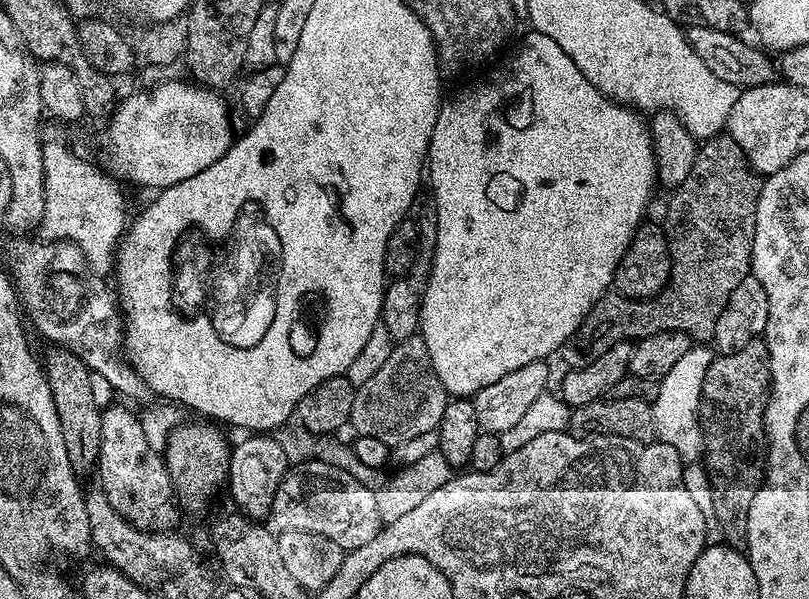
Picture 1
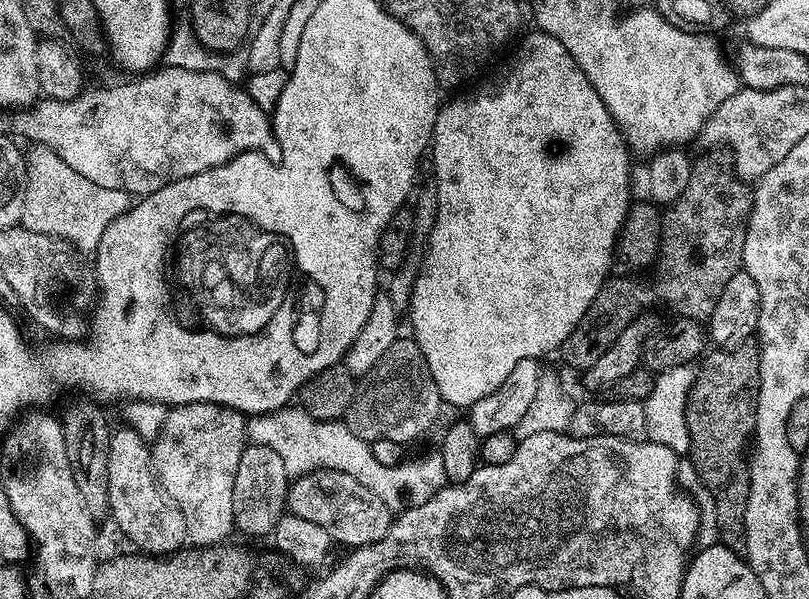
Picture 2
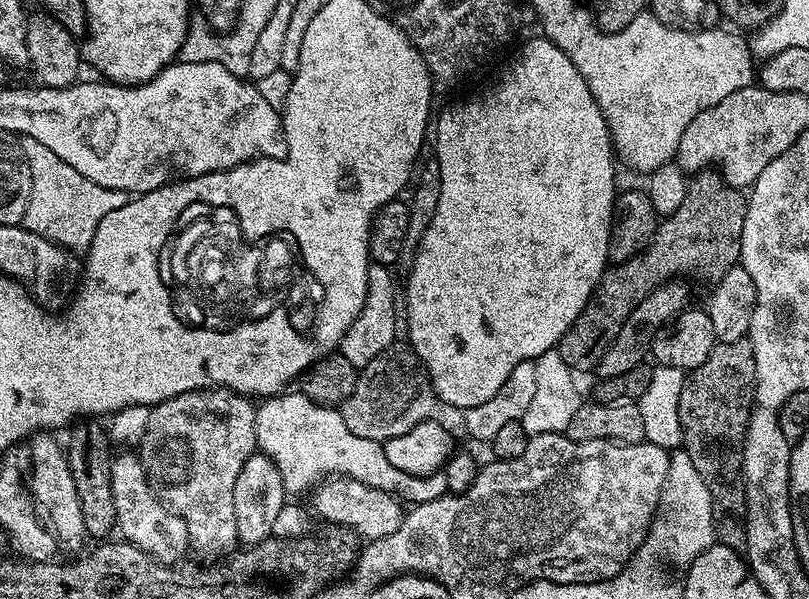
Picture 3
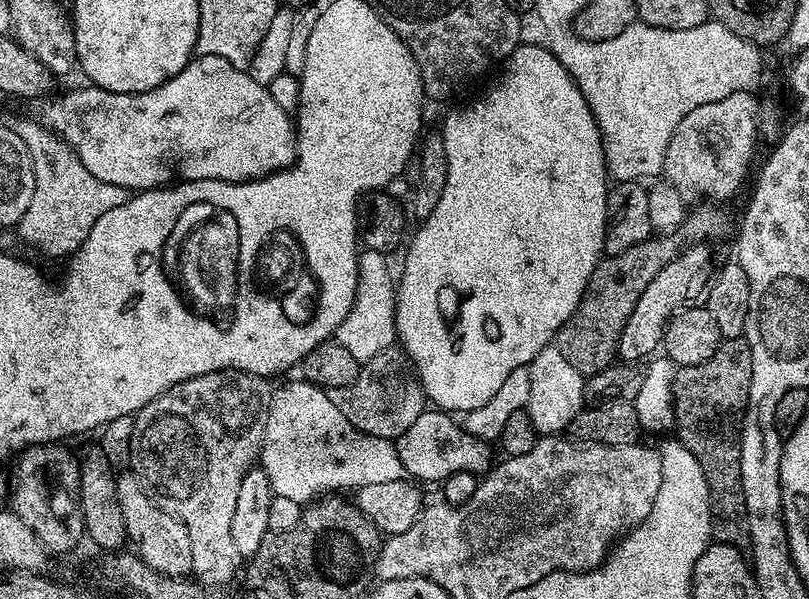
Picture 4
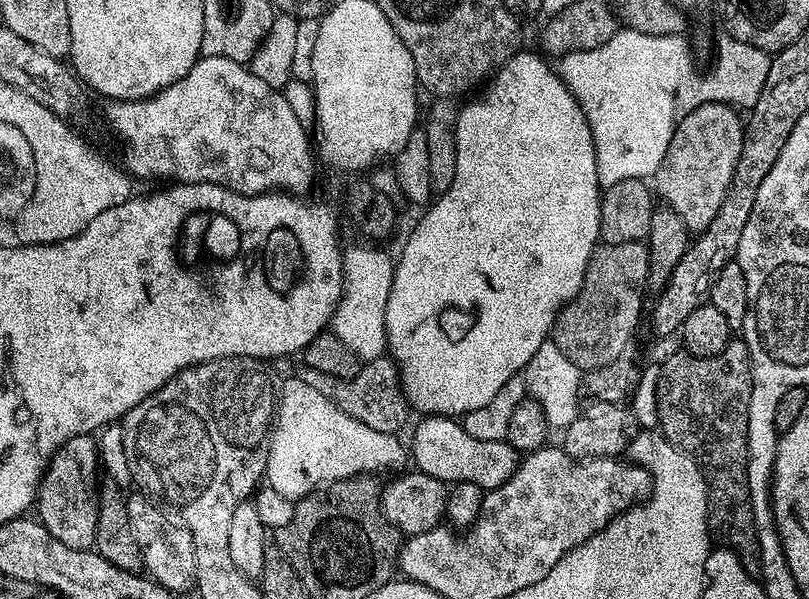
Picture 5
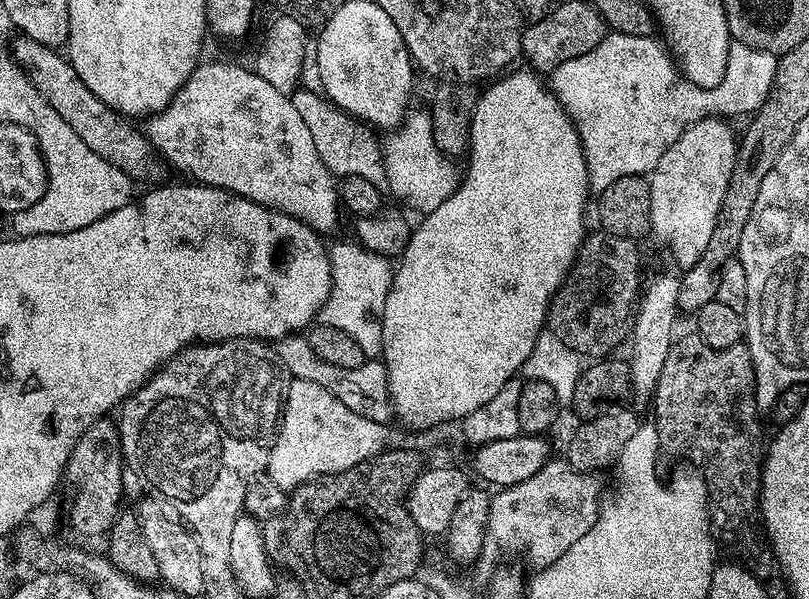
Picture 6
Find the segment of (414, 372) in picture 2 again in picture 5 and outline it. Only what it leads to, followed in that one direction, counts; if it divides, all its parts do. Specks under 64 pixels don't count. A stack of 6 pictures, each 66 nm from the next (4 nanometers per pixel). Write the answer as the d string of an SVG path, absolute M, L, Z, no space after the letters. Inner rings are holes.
M387 355L379 356L376 360L369 360L366 364L365 378L354 380L334 380L331 378L316 378L311 381L318 394L326 394L350 418L370 426L370 430L399 433L400 427L408 420L410 405L404 395L404 385L400 383L400 371L394 367L393 361Z

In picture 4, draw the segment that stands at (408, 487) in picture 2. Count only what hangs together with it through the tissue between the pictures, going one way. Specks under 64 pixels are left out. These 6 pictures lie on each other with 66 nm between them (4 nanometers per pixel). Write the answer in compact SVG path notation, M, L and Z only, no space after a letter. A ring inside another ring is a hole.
M298 380L298 382L282 387L279 394L275 396L273 402L271 399L270 404L271 407L273 404L274 407L278 408L278 414L276 411L269 409L264 417L264 444L260 447L260 459L258 464L270 478L272 491L275 495L281 496L282 498L291 498L294 502L298 502L300 505L304 506L309 502L315 501L317 498L323 497L325 494L332 494L337 490L344 490L340 488L357 490L364 486L373 485L374 483L398 482L399 480L405 479L406 473L402 462L399 460L399 451L396 449L395 443L386 438L368 436L364 432L358 431L346 418L346 414L342 414L342 410L338 410L338 406L334 406L331 395L329 395L325 389L319 388L318 385L310 384L304 380Z

